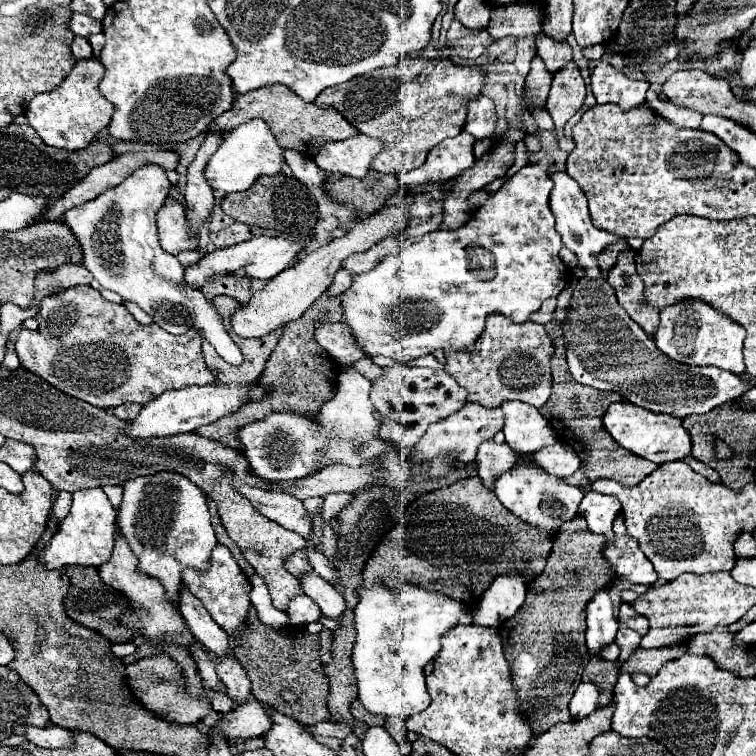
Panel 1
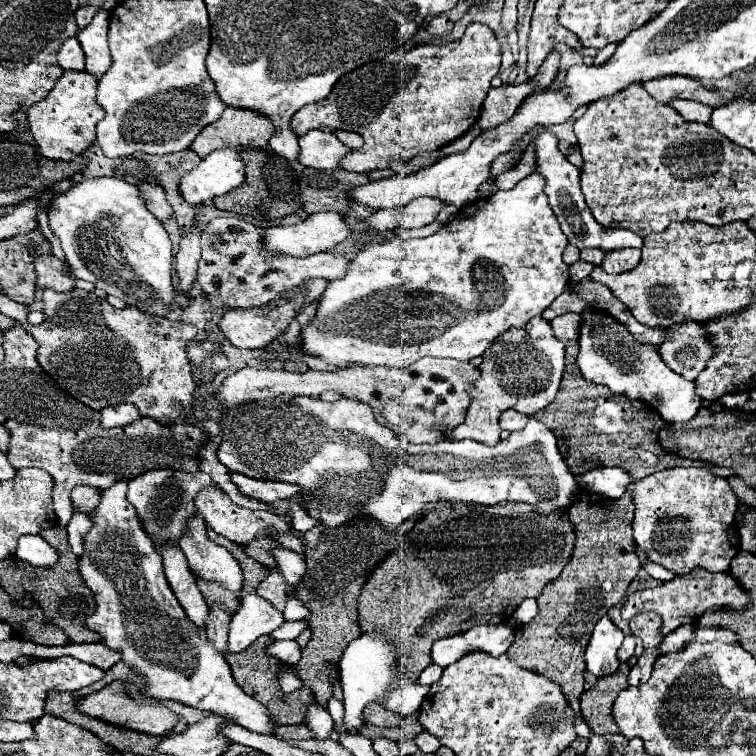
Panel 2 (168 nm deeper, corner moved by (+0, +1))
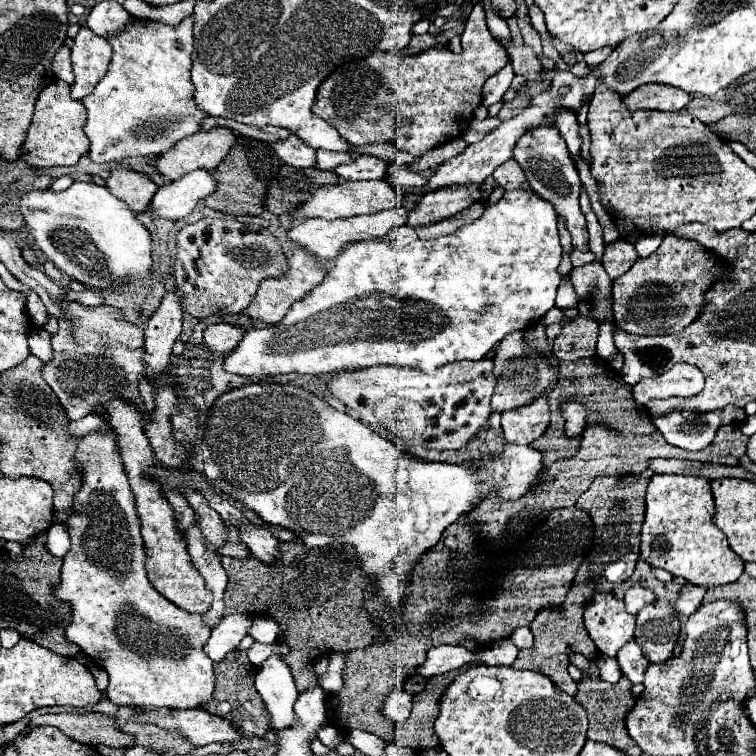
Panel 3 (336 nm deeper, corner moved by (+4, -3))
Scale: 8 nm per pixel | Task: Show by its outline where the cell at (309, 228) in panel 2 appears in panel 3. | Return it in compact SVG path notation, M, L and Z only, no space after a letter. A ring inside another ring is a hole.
M396 207L392 211L380 211L376 215L358 215L358 217L348 217L348 219L332 219L332 221L324 221L324 219L306 219L304 223L292 227L286 237L288 241L292 241L294 245L302 247L304 251L322 257L322 259L336 259L338 253L348 245L348 243L356 243L356 241L368 241L374 237L386 237L390 233L390 229L400 227L406 223L406 211L402 207Z

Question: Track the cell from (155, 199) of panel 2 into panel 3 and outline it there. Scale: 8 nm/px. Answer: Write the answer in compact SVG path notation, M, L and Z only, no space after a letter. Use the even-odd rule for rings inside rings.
M116 167L106 181L106 187L118 199L126 201L134 213L146 213L148 203L152 201L158 185L146 179L142 173L136 173L130 167Z

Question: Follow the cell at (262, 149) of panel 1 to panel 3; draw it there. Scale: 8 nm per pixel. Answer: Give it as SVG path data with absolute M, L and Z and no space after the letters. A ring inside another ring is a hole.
M196 169L178 181L162 185L150 203L150 211L174 221L184 219L188 213L192 213L198 201L206 199L216 189L216 185L218 181L214 171Z

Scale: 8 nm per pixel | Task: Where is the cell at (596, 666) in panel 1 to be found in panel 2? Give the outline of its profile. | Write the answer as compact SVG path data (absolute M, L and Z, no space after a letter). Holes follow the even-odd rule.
M622 663L620 669L618 669L618 673L610 675L610 677L600 677L598 683L596 683L596 687L592 687L592 689L588 689L588 691L584 691L580 695L580 711L582 711L584 721L592 729L592 733L596 733L596 735L620 733L620 729L618 729L618 725L616 725L614 717L612 717L612 705L614 705L614 701L618 697L618 691L622 691L622 689L628 687L628 681L626 681L628 673L630 673L630 665L628 663Z

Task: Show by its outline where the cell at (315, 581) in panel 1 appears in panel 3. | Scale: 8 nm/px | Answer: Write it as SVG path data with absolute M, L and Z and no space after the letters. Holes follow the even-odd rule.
M238 527L242 533L242 541L248 545L254 557L264 563L274 563L280 557L278 539L266 527Z

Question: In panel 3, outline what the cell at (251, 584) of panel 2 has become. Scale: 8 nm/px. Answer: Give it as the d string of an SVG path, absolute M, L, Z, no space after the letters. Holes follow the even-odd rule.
M296 539L290 543L280 543L282 559L276 565L266 565L258 561L256 557L250 559L230 559L222 557L222 567L228 573L228 587L224 593L226 603L226 615L230 613L250 613L252 617L274 617L280 623L278 643L288 645L288 655L282 659L292 669L292 675L296 679L298 691L320 687L318 677L312 675L312 663L328 653L334 651L346 651L346 649L360 649L368 647L374 641L380 641L380 633L376 631L376 625L372 625L370 617L362 613L362 597L364 589L370 585L372 579L366 577L366 573L358 567L358 557L352 551L352 547L344 545L344 549L328 547L328 549L308 549L304 541Z

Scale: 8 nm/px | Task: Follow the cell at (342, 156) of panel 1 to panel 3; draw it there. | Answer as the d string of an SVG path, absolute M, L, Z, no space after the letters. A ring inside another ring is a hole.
M290 135L284 141L276 141L272 143L272 147L286 165L292 165L298 169L316 165L316 149L312 149L310 145L304 145L304 141L300 141L300 137L296 135Z

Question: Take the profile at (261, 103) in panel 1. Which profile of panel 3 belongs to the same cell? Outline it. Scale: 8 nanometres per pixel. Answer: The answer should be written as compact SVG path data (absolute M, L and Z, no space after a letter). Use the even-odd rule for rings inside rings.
M214 127L210 131L198 131L184 141L178 141L170 151L158 157L158 171L176 181L182 175L208 167L216 169L236 143L236 135L228 127Z

